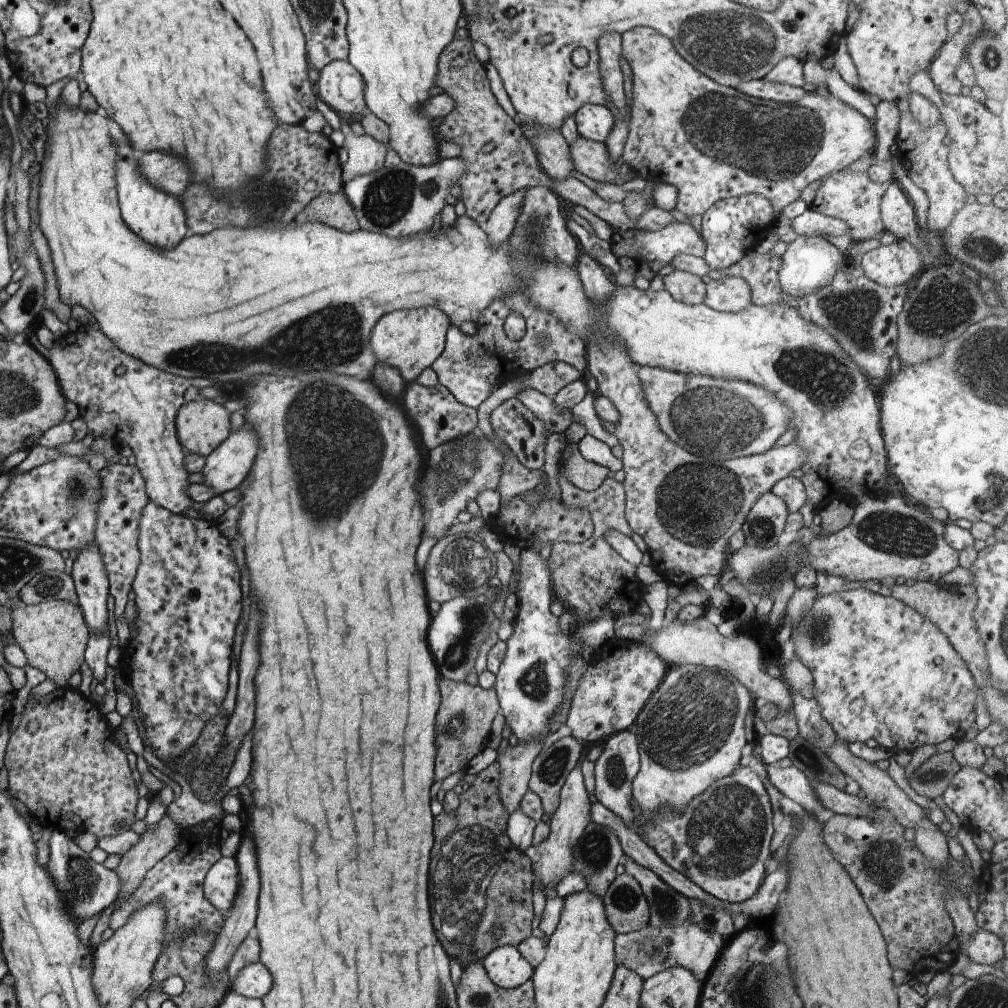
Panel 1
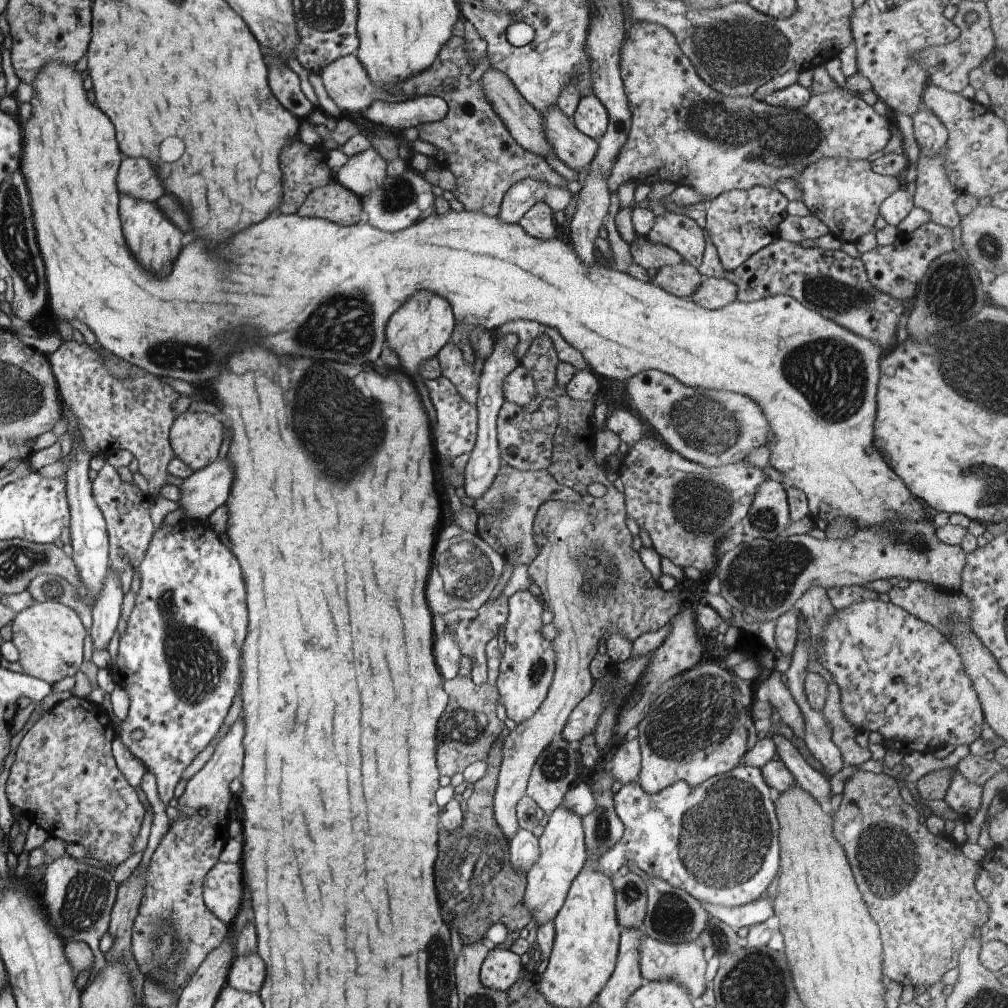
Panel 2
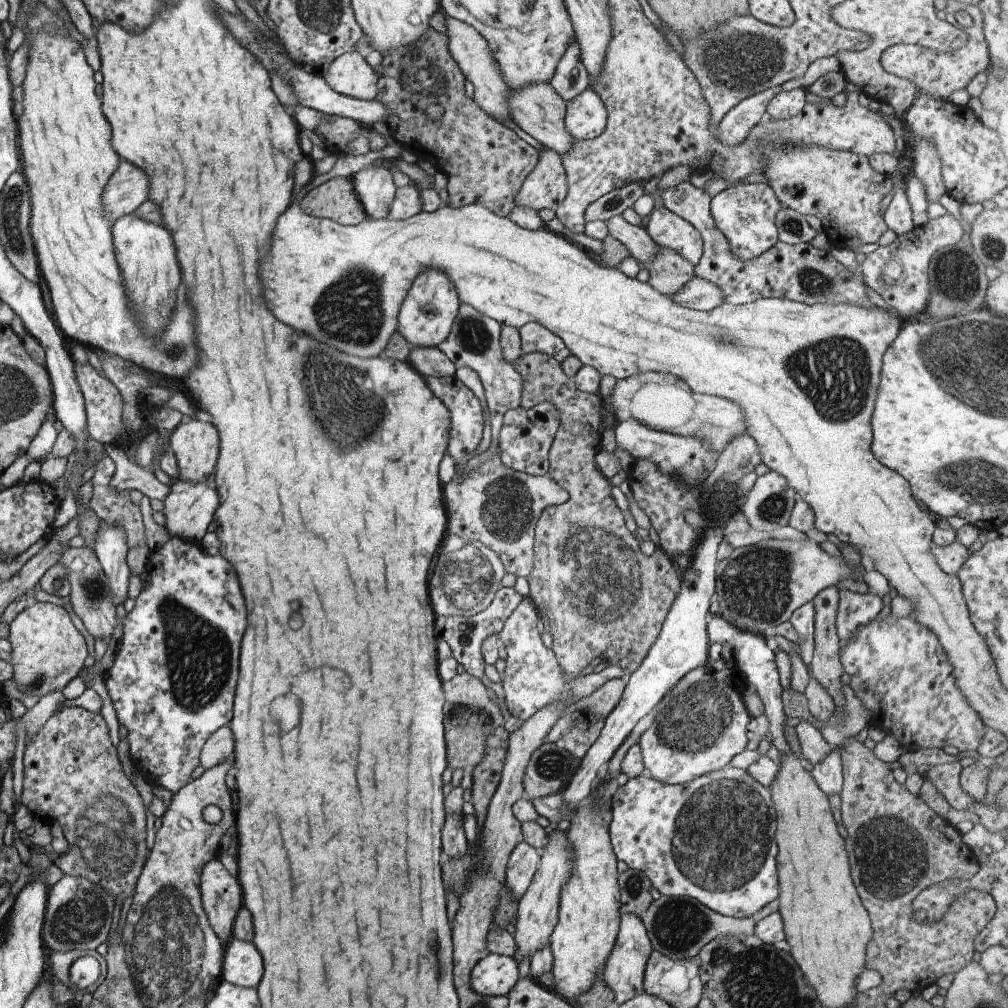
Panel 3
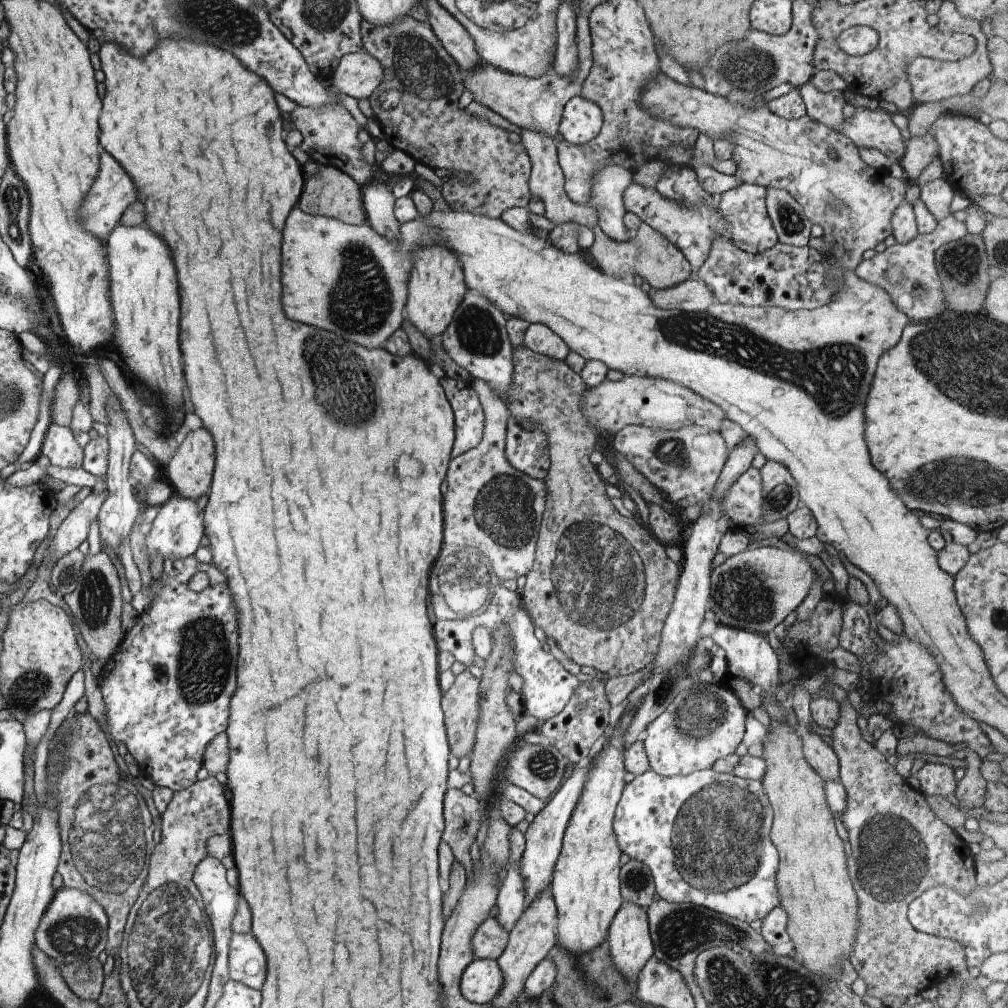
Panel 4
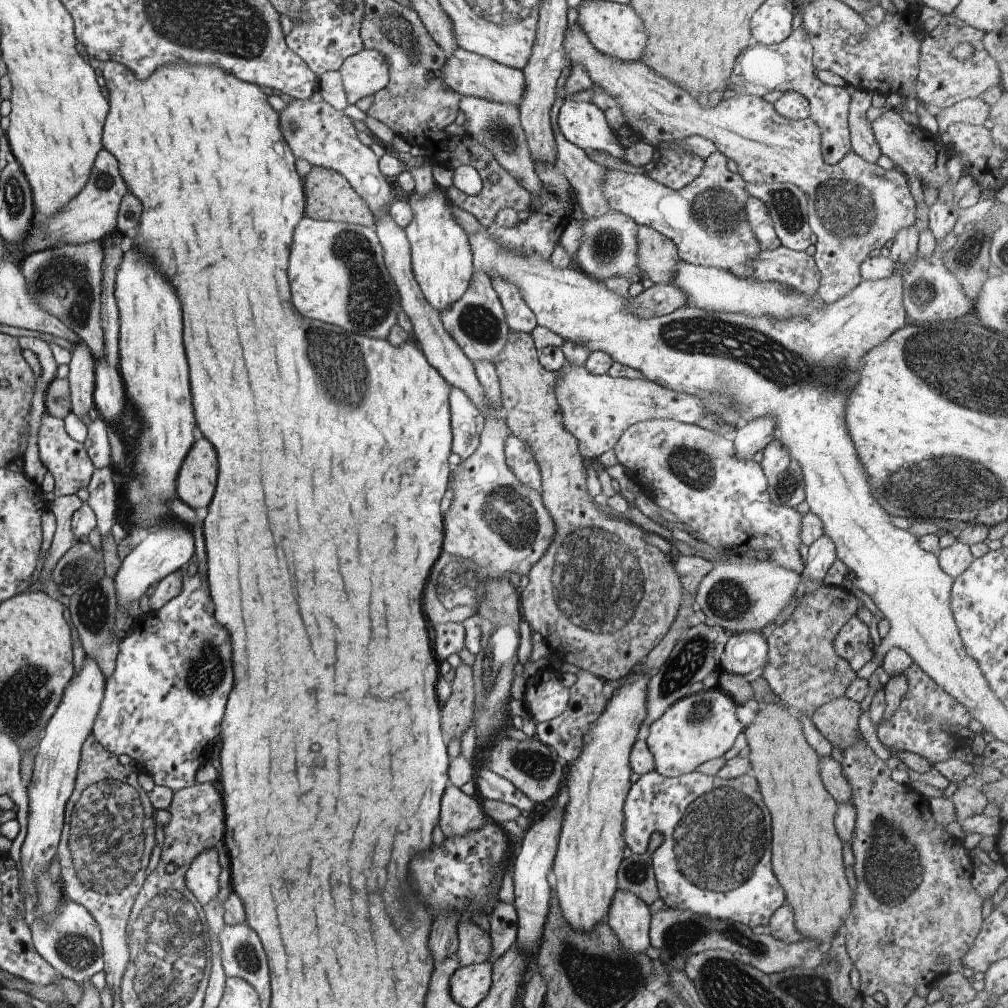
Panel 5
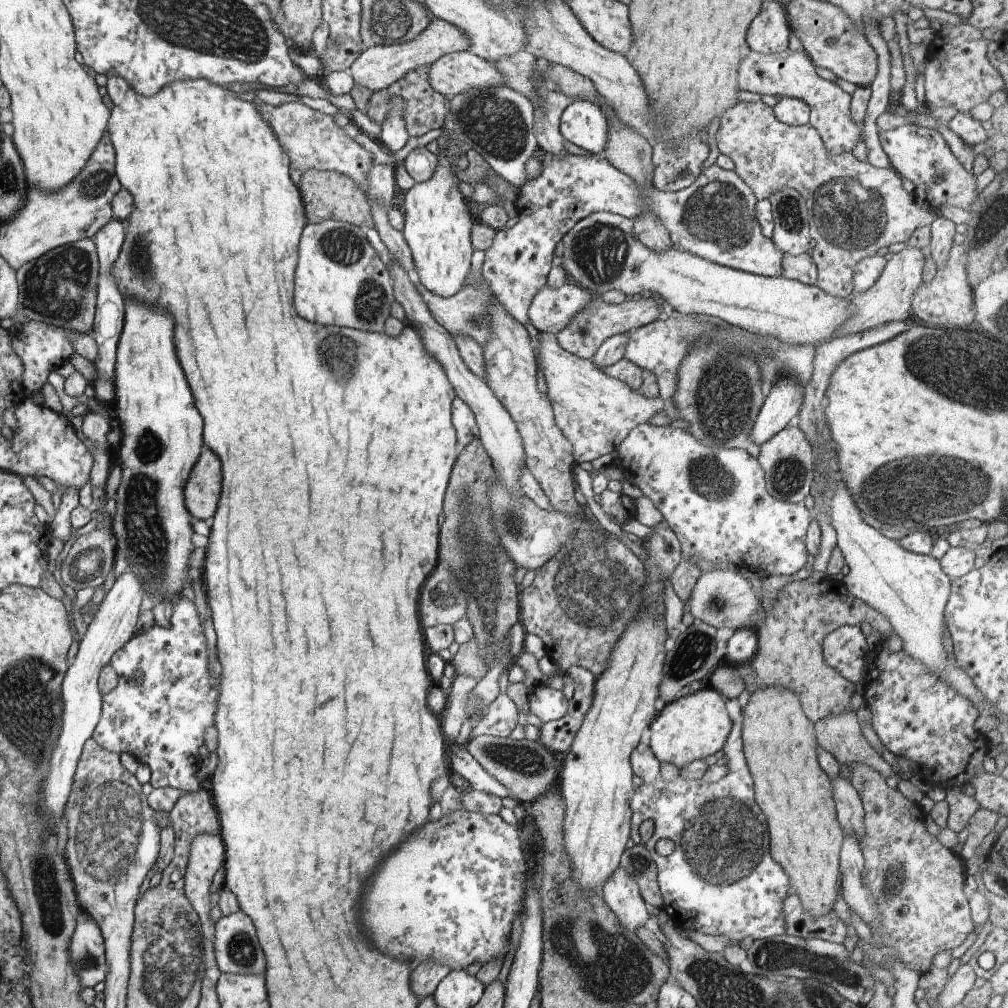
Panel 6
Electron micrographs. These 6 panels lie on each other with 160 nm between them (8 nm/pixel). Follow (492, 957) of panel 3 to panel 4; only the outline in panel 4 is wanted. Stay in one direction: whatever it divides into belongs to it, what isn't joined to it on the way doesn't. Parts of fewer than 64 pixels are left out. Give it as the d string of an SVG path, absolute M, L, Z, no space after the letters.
M474 959L464 969L459 987L468 1003L486 1005L502 985L503 974L497 960Z

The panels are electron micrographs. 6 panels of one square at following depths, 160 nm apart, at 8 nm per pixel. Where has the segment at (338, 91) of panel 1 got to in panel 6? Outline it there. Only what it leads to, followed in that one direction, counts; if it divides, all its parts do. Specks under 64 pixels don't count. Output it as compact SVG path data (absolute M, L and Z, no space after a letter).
M432 18L428 26L412 40L404 40L400 44L374 45L354 60L349 70L353 82L377 91L388 88L393 82L406 76L407 72L428 67L442 56L469 50L469 38L457 26L446 22L444 19Z

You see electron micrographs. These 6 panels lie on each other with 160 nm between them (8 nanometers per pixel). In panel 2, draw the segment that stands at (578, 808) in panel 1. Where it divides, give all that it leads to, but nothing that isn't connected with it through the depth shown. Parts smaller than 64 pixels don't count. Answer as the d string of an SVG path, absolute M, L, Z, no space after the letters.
M562 804L549 815L548 824L539 838L541 852L538 862L527 872L527 885L523 904L531 914L531 928L552 923L558 911L564 906L568 891L587 861L587 844L582 817L574 814Z

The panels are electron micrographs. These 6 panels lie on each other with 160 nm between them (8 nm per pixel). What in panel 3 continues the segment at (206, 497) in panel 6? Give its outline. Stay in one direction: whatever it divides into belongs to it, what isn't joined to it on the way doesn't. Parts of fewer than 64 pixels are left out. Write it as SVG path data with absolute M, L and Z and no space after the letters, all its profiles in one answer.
M184 419L170 434L168 446L179 466L178 480L205 483L218 460L218 432L212 424Z

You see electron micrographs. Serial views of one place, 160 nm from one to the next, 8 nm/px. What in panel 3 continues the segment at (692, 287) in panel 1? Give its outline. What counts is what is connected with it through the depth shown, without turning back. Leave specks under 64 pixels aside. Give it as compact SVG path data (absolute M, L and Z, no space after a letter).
M668 247L657 248L655 257L641 268L649 272L650 286L663 295L672 296L695 276L695 265Z

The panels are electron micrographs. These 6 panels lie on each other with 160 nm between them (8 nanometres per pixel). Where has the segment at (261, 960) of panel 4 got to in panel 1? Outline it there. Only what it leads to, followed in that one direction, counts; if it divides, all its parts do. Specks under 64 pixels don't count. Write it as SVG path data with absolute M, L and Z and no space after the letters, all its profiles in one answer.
M252 963L246 965L231 982L231 990L251 999L261 999L266 996L272 984L272 976L264 964Z

